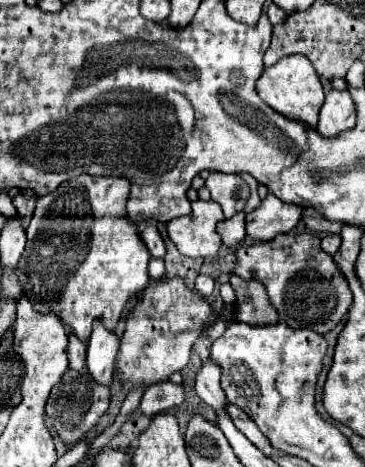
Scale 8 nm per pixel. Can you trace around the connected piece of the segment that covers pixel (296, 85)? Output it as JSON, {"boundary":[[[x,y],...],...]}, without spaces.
{"boundary":[[[301,54],[285,56],[277,64],[265,68],[261,78],[257,80],[257,94],[275,112],[279,112],[291,120],[299,120],[299,122],[307,124],[309,128],[317,126],[319,110],[321,110],[323,100],[325,100],[325,92],[323,92],[323,86],[319,82],[319,76],[315,74],[311,62],[307,58],[303,58]]]}

